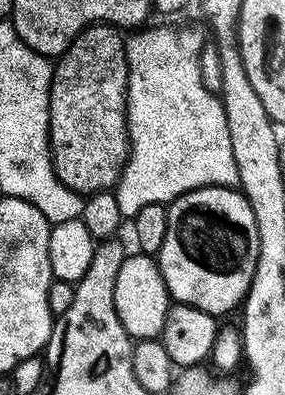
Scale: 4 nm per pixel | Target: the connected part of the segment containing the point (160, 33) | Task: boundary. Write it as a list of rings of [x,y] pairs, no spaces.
[[[147,26],[142,30],[132,31],[126,37],[125,54],[127,55],[127,65],[129,66],[129,78],[127,79],[127,137],[131,140],[131,151],[127,154],[127,161],[123,167],[122,174],[119,175],[119,183],[117,185],[119,205],[124,218],[135,216],[137,210],[141,210],[145,206],[153,206],[154,204],[170,205],[171,201],[176,200],[178,196],[183,196],[186,192],[192,192],[194,188],[210,188],[212,186],[235,188],[239,183],[237,162],[233,162],[233,142],[229,142],[229,122],[225,118],[223,101],[216,93],[210,92],[205,88],[201,78],[199,55],[202,54],[205,37],[195,28],[183,28],[178,32],[175,28],[151,27]]]

